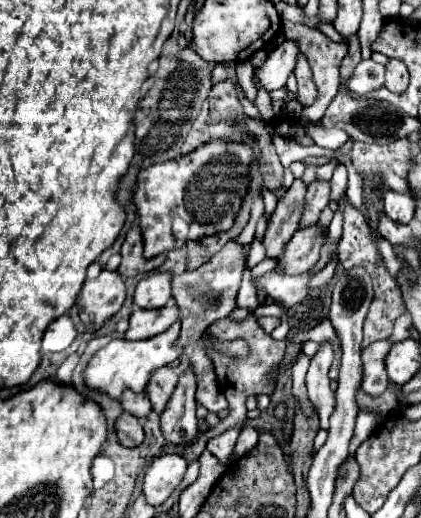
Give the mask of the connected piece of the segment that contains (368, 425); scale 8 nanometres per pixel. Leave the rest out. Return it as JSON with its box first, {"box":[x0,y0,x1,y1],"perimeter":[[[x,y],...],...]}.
{"box":[350,411,376,457],"perimeter":[[[360,411],[358,413],[358,421],[356,421],[356,429],[354,429],[354,437],[350,441],[350,457],[356,455],[356,449],[360,447],[360,443],[364,443],[364,439],[376,429],[376,415],[374,413],[366,413]]]}

